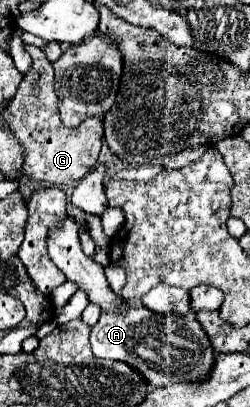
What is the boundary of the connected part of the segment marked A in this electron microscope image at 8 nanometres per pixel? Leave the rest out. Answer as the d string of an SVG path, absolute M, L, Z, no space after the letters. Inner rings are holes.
M124 300L124 306L118 310L118 314L102 312L98 324L92 326L90 344L96 358L126 362L152 388L172 386L176 382L184 382L184 384L206 382L216 360L208 334L202 330L194 314L166 316L166 314L154 312L154 318L152 318L152 312L146 306L134 306L128 300ZM168 348L176 348L176 354L166 356L164 350ZM164 358L166 360L170 358L176 362L162 362Z

